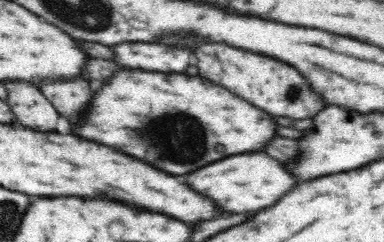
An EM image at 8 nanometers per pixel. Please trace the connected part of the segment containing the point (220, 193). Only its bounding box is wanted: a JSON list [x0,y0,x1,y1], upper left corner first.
[183,153,297,213]

